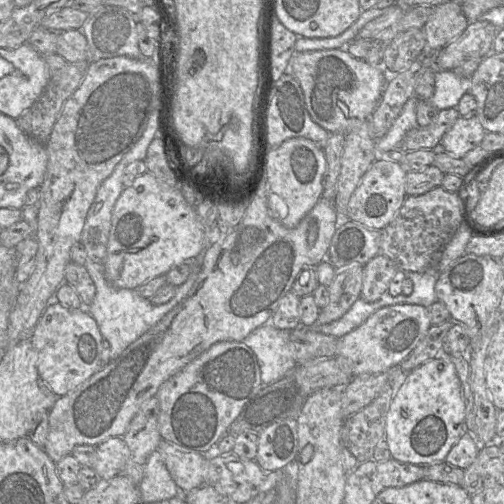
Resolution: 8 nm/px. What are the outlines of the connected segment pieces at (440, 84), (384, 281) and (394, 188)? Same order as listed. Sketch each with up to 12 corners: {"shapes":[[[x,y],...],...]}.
{"shapes":[[[435,68],[428,101],[439,111],[456,108],[471,78]],[[382,253],[363,265],[361,295],[374,302],[398,270]],[[375,160],[346,216],[381,230],[407,197],[407,171]]]}

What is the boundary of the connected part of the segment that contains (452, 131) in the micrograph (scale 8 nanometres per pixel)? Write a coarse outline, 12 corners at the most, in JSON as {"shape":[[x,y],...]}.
{"shape":[[476,115],[460,116],[440,149],[463,158],[482,142],[486,130]]}

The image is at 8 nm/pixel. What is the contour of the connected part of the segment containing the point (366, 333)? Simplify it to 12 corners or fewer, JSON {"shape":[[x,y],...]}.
{"shape":[[384,306],[338,338],[353,377],[399,367],[430,327],[427,307]]}

